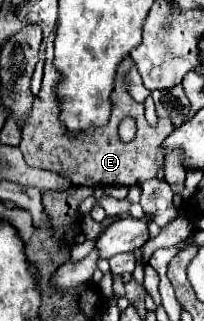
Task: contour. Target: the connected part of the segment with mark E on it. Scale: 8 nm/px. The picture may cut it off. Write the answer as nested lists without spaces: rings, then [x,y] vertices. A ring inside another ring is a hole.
[[[52,35],[46,43],[46,65],[44,65],[44,81],[42,89],[34,99],[34,107],[28,115],[28,121],[22,129],[22,143],[20,151],[24,155],[24,161],[30,167],[48,169],[64,179],[68,179],[74,187],[86,185],[86,187],[132,187],[140,185],[156,175],[158,165],[162,163],[162,141],[170,135],[174,129],[170,119],[160,119],[158,127],[150,127],[144,119],[144,103],[136,103],[128,93],[128,71],[124,71],[124,77],[116,81],[116,89],[112,93],[112,117],[106,127],[94,129],[80,137],[66,135],[64,125],[58,119],[58,103],[54,99],[54,85],[60,81],[60,73],[52,65]],[[124,117],[134,117],[138,123],[136,139],[130,143],[122,143],[118,139],[118,123]]]

